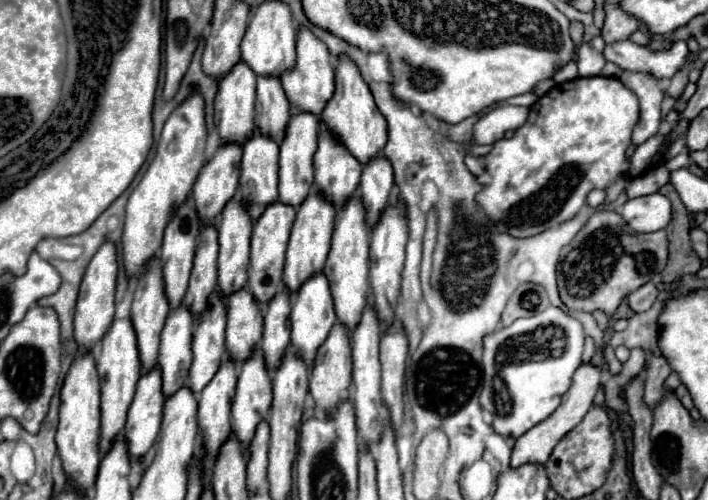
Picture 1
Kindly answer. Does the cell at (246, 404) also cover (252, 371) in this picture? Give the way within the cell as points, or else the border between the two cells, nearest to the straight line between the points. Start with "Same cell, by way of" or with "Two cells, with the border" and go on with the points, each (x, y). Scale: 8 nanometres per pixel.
Same cell, by way of (244, 401)

